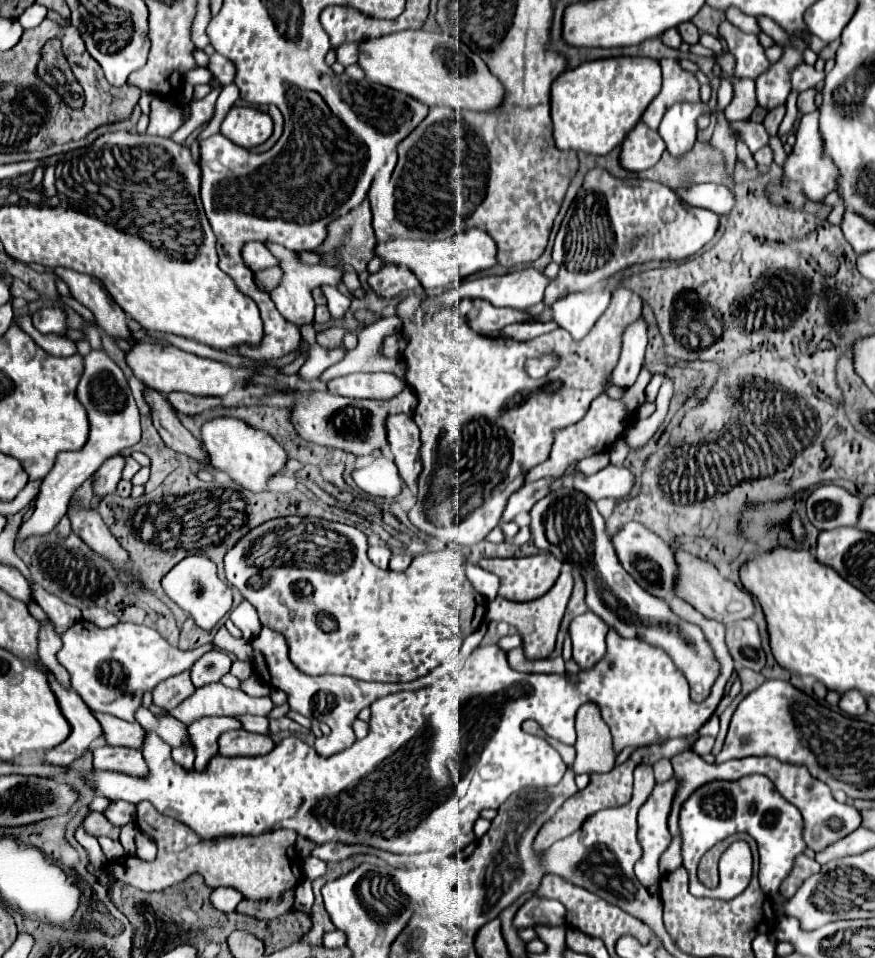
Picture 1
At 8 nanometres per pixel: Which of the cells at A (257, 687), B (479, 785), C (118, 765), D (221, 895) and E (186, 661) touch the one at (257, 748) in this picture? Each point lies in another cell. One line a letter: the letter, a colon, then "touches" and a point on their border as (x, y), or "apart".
A: apart
B: touches (246, 755)
C: apart
D: apart
E: apart

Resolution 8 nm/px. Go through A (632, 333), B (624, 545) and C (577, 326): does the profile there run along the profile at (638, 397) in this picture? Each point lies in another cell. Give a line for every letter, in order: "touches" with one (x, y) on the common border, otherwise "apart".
A: touches (636, 378)
B: apart
C: apart

